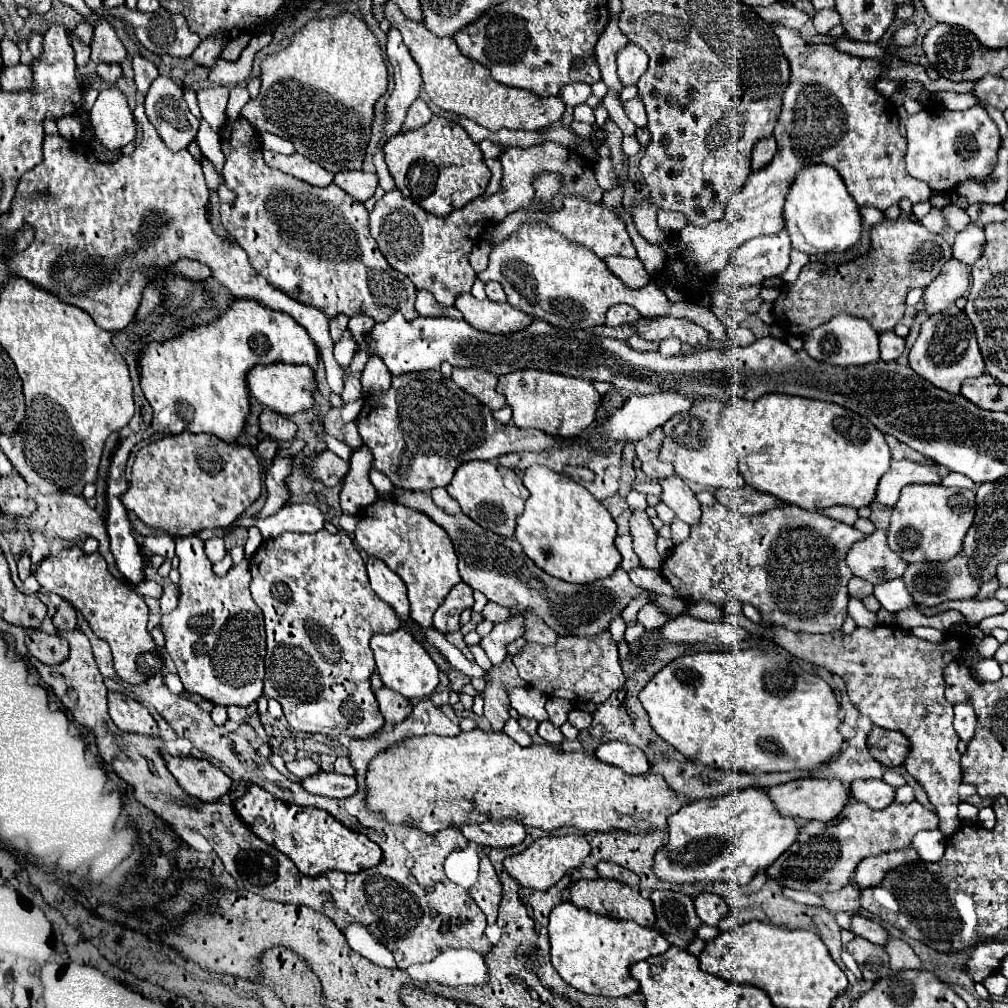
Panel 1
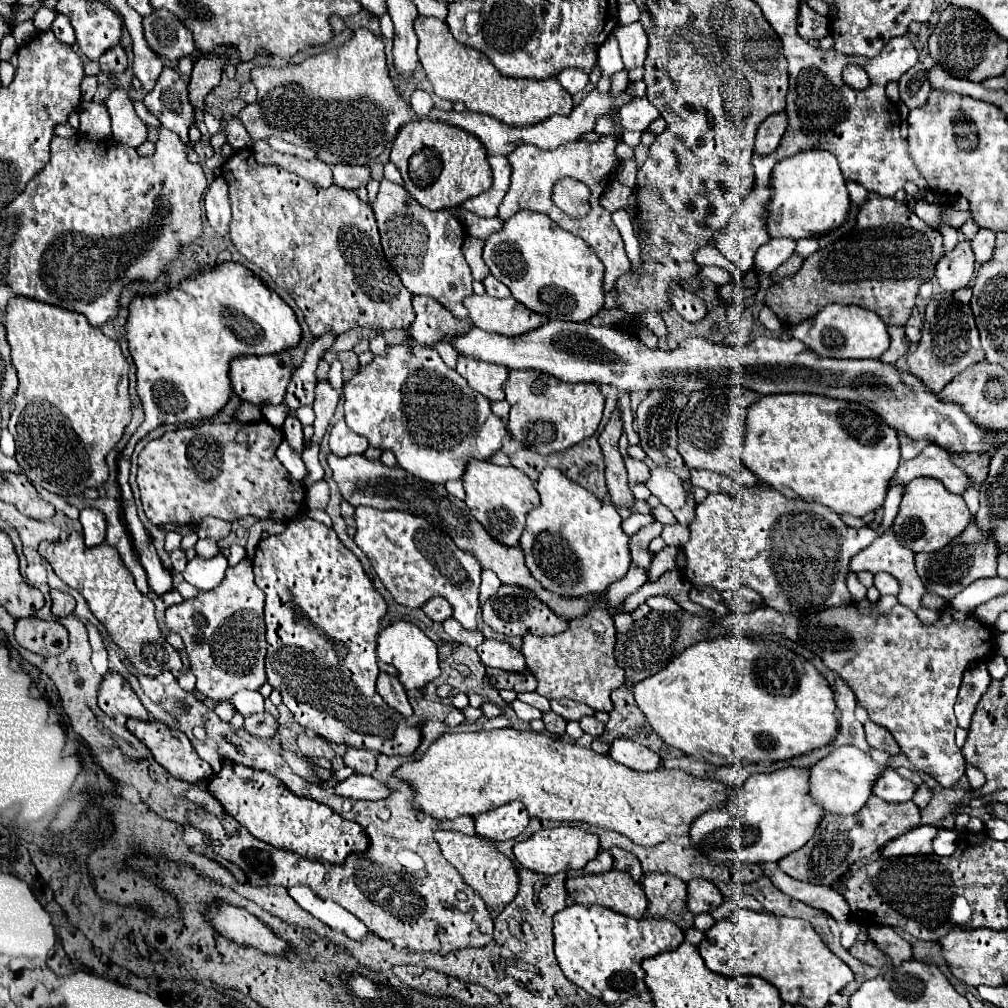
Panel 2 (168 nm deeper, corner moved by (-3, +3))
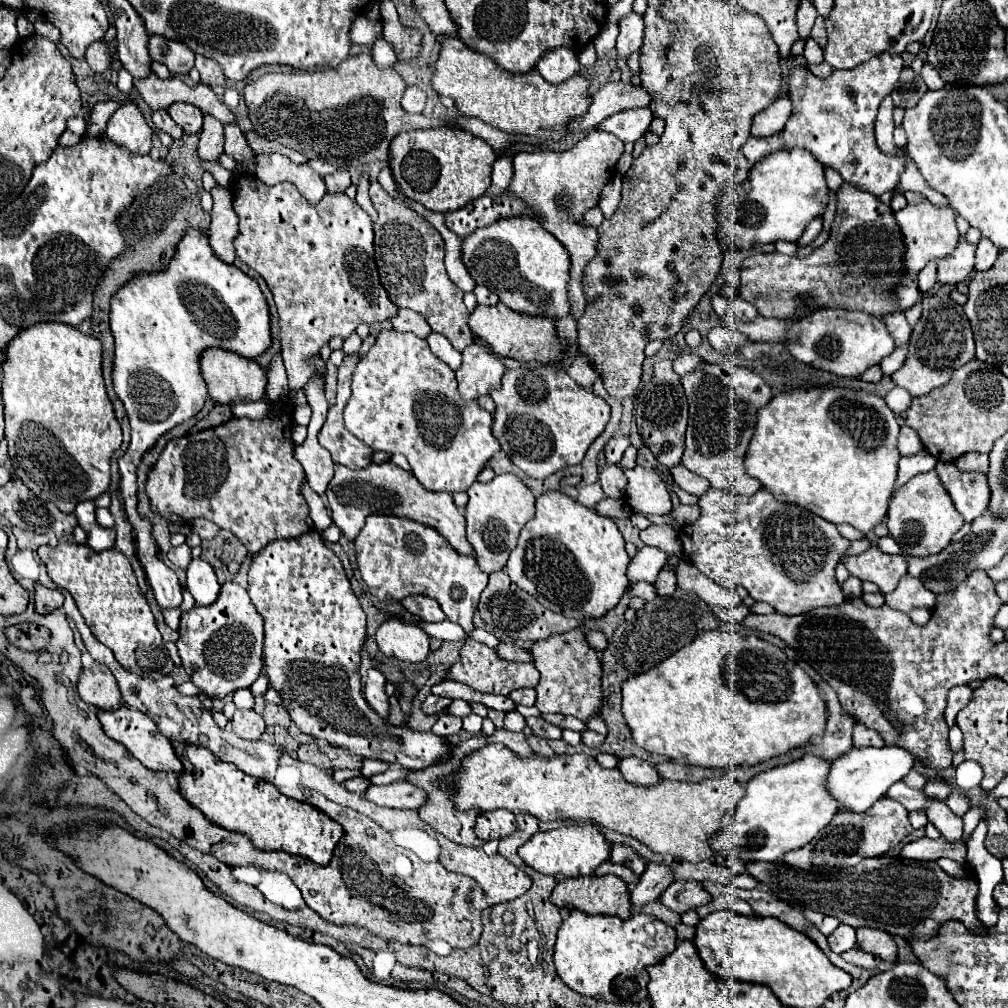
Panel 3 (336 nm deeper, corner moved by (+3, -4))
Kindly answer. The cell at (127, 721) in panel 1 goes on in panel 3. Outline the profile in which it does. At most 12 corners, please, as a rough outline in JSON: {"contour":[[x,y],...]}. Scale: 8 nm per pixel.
{"contour":[[104,664],[82,670],[78,694],[102,710],[124,704],[116,678]]}

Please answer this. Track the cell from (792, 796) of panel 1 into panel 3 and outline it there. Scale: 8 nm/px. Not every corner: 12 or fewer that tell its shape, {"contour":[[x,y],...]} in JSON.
{"contour":[[900,746],[852,748],[832,762],[828,790],[866,812],[916,758]]}

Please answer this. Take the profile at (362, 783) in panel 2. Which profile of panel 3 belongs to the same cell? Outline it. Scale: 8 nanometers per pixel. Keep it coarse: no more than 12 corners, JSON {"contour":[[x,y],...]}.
{"contour":[[412,782],[370,786],[366,798],[386,808],[414,808],[428,802]]}

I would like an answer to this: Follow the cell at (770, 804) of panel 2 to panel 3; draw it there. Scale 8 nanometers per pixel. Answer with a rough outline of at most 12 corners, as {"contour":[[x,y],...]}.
{"contour":[[830,762],[756,774],[712,850],[772,862],[840,810]]}

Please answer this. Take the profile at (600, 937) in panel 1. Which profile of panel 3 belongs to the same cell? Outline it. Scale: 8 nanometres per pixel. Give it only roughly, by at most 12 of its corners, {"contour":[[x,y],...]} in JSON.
{"contour":[[572,910],[554,966],[582,996],[638,1004],[676,948],[648,914]]}

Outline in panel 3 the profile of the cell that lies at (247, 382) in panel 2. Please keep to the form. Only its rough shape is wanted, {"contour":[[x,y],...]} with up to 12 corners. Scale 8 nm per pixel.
{"contour":[[220,348],[200,354],[218,404],[264,400],[266,370]]}

